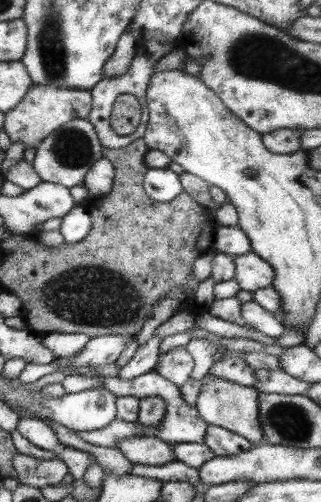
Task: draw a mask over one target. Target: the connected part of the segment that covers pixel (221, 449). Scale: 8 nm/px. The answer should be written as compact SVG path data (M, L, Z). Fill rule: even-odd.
M206 426L203 440L214 456L236 456L242 454L253 446L239 434L233 434L219 426Z

